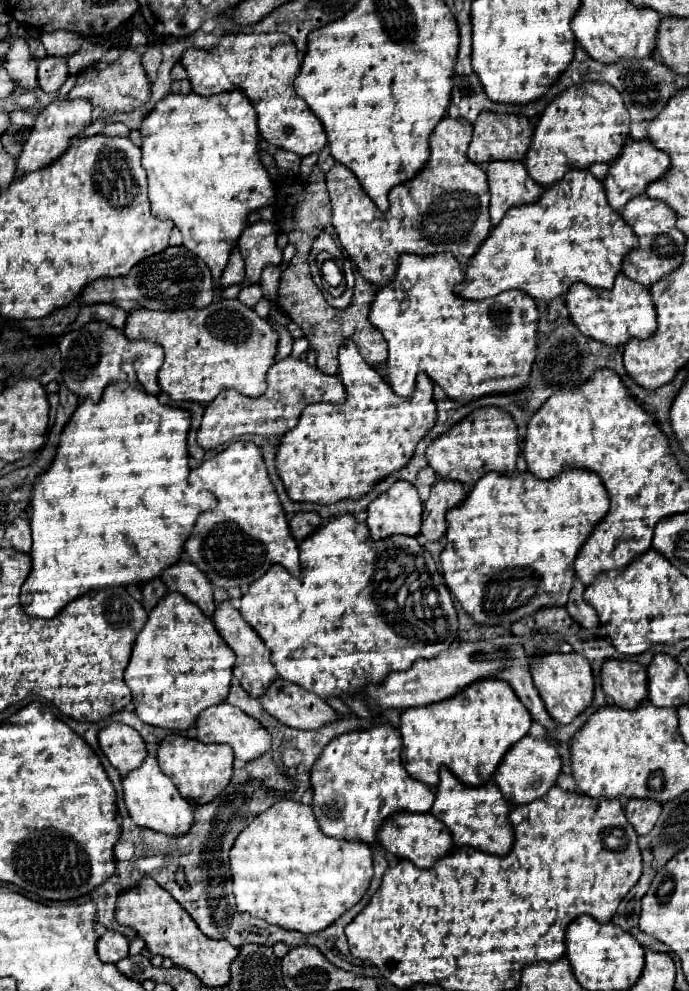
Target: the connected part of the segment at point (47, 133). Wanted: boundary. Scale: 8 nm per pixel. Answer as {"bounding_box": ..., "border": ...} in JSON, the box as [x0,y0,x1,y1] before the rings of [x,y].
{"bounding_box":[16,99,92,177],"border":[[[54,99],[44,111],[38,113],[36,125],[30,131],[24,149],[18,157],[18,171],[16,177],[28,173],[28,171],[38,171],[40,167],[48,167],[52,161],[56,161],[68,147],[70,141],[76,137],[82,137],[84,127],[92,123],[92,105],[86,99]]]}

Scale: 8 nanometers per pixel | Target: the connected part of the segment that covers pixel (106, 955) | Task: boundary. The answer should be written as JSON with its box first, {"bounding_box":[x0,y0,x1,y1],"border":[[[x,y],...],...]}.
{"bounding_box":[96,931,128,963],"border":[[[106,931],[96,943],[96,953],[104,963],[116,963],[128,955],[128,939],[116,931]]]}

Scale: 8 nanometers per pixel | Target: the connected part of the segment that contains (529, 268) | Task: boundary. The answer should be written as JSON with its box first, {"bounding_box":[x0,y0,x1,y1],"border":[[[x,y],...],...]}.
{"bounding_box":[456,171,636,299],"border":[[[570,171],[562,181],[544,189],[538,203],[520,205],[508,211],[498,227],[490,233],[490,237],[482,243],[478,253],[470,259],[466,269],[466,279],[456,285],[456,295],[462,299],[486,299],[494,297],[508,289],[522,289],[532,299],[554,299],[564,295],[570,285],[586,283],[596,289],[612,289],[616,275],[622,271],[622,259],[628,251],[636,249],[636,235],[624,219],[612,207],[608,207],[608,199],[604,199],[604,185],[588,171]]]}

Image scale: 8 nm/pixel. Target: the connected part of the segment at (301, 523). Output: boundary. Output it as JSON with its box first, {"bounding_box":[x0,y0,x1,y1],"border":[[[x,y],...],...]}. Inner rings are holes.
{"bounding_box":[290,513,322,543],"border":[[[296,513],[290,519],[290,531],[298,543],[304,537],[308,537],[312,531],[316,531],[316,527],[320,525],[322,525],[322,517],[318,513]]]}

